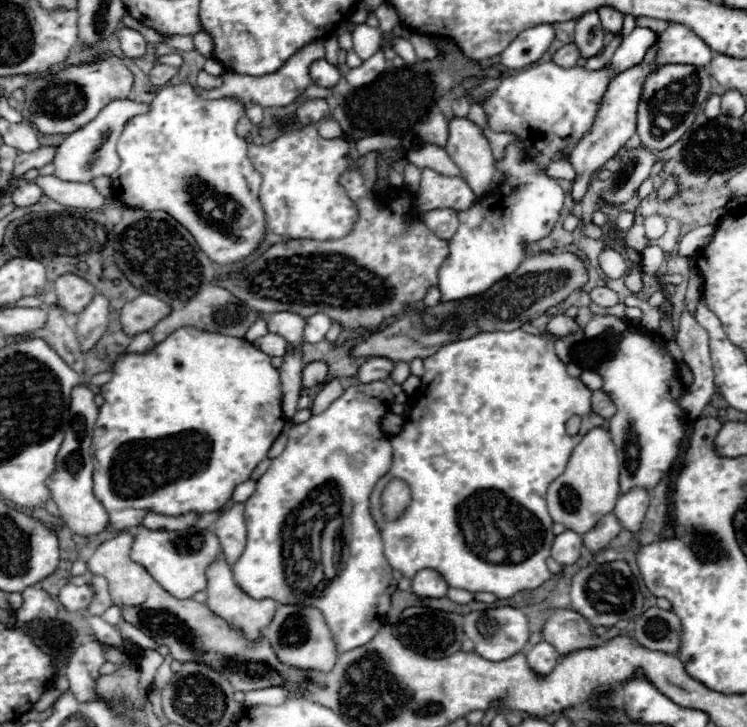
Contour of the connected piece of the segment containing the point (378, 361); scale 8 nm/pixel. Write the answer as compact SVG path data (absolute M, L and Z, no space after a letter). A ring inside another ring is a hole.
M368 358L358 370L358 382L374 382L386 380L394 368L394 362L388 358Z

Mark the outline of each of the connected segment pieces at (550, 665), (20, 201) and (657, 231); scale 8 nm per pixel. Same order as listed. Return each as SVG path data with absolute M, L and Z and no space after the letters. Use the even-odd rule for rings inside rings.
M538 642L536 646L532 646L526 654L526 660L528 660L528 666L536 672L536 674L550 674L554 670L554 666L558 664L558 654L554 650L552 644L548 642Z
M20 182L12 194L10 194L10 202L14 202L16 206L32 206L40 200L42 190L36 182Z
M652 214L644 220L644 228L648 238L660 238L666 232L666 220L660 214Z

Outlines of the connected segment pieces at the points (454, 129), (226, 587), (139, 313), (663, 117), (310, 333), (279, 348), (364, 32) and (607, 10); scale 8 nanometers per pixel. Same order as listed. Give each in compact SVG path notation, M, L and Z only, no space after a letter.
M452 118L448 124L446 152L456 162L462 178L478 198L492 190L496 160L488 140L482 136L482 130L476 124L472 124L468 118Z
M224 556L216 558L216 562L212 562L212 566L208 566L206 578L208 578L208 586L206 586L208 600L206 600L206 604L214 614L220 614L220 618L224 618L230 626L242 630L248 638L256 638L258 634L262 634L266 630L266 626L274 618L278 602L272 602L272 598L254 600L248 594L244 594L244 590L240 590L240 586L236 586L236 582L232 578L232 568Z
M140 294L134 300L126 302L120 312L122 330L128 336L152 330L164 316L170 314L170 306L152 294Z
M684 64L660 66L644 82L644 92L638 108L638 130L636 130L640 142L644 142L644 146L648 146L648 150L652 152L666 150L668 146L678 142L692 126L698 108L706 102L708 96L710 96L710 76L706 68Z
M314 314L306 320L306 330L304 330L304 342L316 344L320 340L324 340L328 328L330 328L330 318L326 314Z
M268 332L266 336L254 340L254 346L260 348L260 350L262 350L264 354L268 354L268 356L284 356L288 342L286 342L282 336Z
M358 24L356 30L352 32L354 52L362 60L368 60L380 48L380 36L382 36L382 32L378 28L370 28L366 24Z
M602 6L598 10L600 14L600 20L602 20L602 26L606 32L612 32L616 34L620 28L622 28L622 20L624 20L624 14L620 14L616 8L610 8L610 6Z

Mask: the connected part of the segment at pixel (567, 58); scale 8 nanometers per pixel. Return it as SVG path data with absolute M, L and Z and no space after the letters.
M574 42L564 44L564 46L552 56L552 60L554 60L558 66L564 66L564 68L576 66L578 58L580 58L580 50L578 50L578 46L576 46Z

